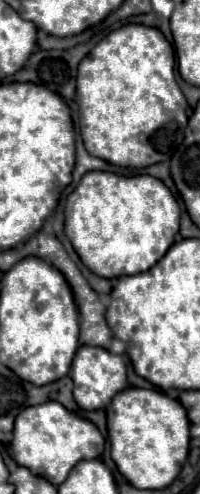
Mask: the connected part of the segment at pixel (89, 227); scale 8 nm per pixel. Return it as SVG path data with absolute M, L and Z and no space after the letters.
M86 172L76 190L66 198L64 206L64 234L72 242L84 266L102 278L118 278L150 270L176 240L178 226L180 208L176 198L162 180L148 174L124 176L114 172Z

